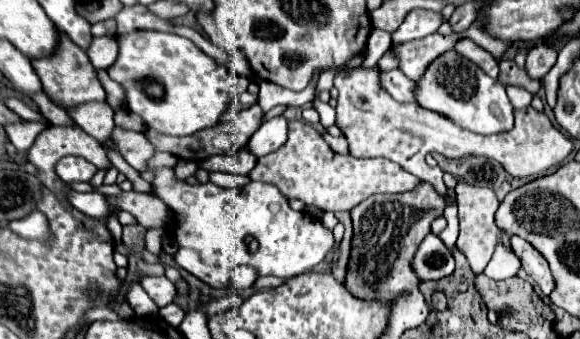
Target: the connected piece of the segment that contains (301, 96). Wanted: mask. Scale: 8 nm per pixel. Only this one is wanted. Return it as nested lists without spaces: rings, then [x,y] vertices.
[[[317,70],[317,72],[313,74],[313,80],[311,80],[309,86],[307,86],[305,90],[301,90],[301,92],[285,90],[285,88],[281,88],[281,86],[277,86],[277,84],[271,84],[271,82],[261,80],[261,82],[259,82],[259,106],[261,106],[265,112],[271,110],[271,108],[277,106],[277,104],[295,106],[295,108],[305,106],[309,100],[313,100],[313,98],[317,96],[315,84],[317,84],[317,80],[319,80],[319,74],[321,74],[321,70]]]

